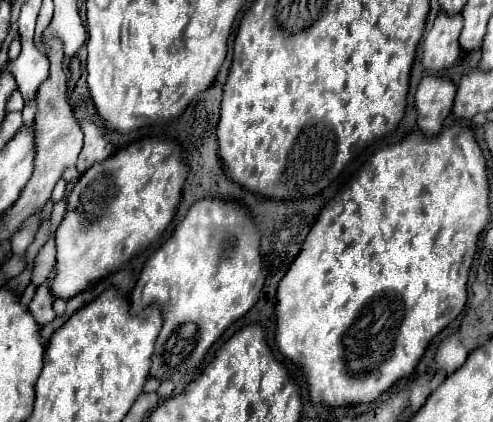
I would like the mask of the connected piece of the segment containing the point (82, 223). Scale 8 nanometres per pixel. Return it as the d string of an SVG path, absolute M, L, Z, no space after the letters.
M145 138L115 152L107 160L91 166L73 186L67 198L67 212L55 232L55 276L49 280L51 294L55 298L73 298L97 284L101 278L117 272L131 260L133 254L145 250L155 242L167 224L173 220L177 204L181 200L181 186L185 180L185 164L181 160L181 148L165 138Z

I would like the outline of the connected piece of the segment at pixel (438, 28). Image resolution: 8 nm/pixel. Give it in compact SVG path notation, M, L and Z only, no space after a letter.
M439 12L439 16L433 22L433 28L429 30L429 34L423 40L423 66L427 70L439 72L439 70L447 70L455 64L455 60L459 58L461 46L459 46L459 32L463 28L463 16L455 14L443 14Z

